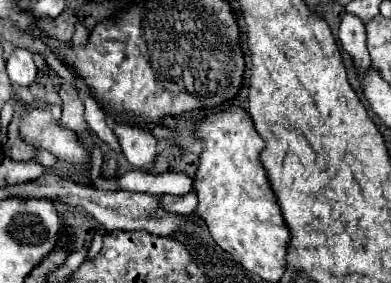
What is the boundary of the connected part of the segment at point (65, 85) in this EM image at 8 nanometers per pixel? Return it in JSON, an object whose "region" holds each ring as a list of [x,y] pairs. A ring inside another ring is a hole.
{"region":[[[60,79],[60,97],[62,97],[62,119],[64,127],[72,131],[82,131],[86,127],[84,119],[84,105],[82,99],[78,97],[78,91],[72,83]]]}

